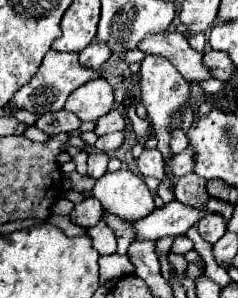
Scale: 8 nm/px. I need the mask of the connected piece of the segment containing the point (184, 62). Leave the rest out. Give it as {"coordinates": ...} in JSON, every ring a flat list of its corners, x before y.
{"coordinates":[[175,32,175,34,153,34,151,38,145,38,139,44,139,50,143,50,145,54,159,54,163,58,167,58,187,82,205,82,211,76,211,70,203,64,203,54,193,50,189,46,189,42,185,40,183,34]]}

